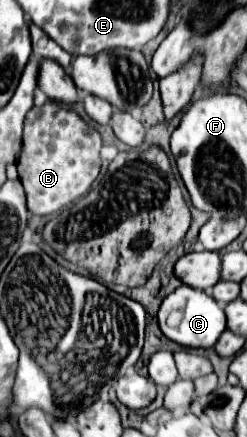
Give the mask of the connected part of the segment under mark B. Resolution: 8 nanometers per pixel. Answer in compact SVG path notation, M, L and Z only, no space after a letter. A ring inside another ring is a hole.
M52 100L34 106L26 116L24 142L26 146L22 144L20 156L22 162L18 160L16 166L32 214L54 214L66 204L72 204L90 190L92 182L100 174L102 138L72 108L60 106Z

